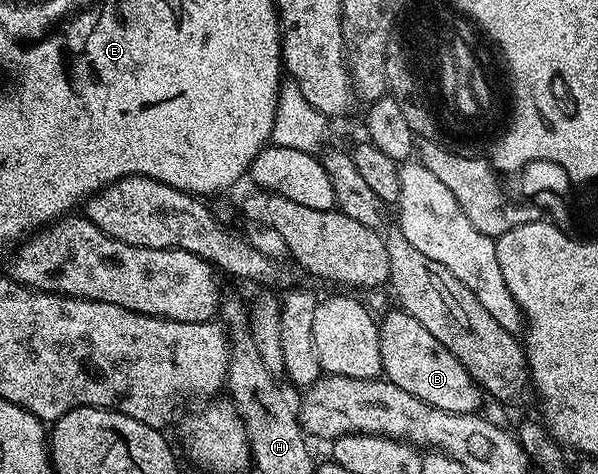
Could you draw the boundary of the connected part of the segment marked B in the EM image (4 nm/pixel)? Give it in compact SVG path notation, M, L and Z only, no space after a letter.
M387 311L387 316L381 317L378 326L382 376L400 386L400 390L408 390L408 394L420 398L420 402L428 402L428 406L436 406L452 414L478 412L478 403L484 400L484 393L468 370L464 370L462 363L440 342L436 342L436 338L432 338L432 334L412 318L412 314L393 311Z

